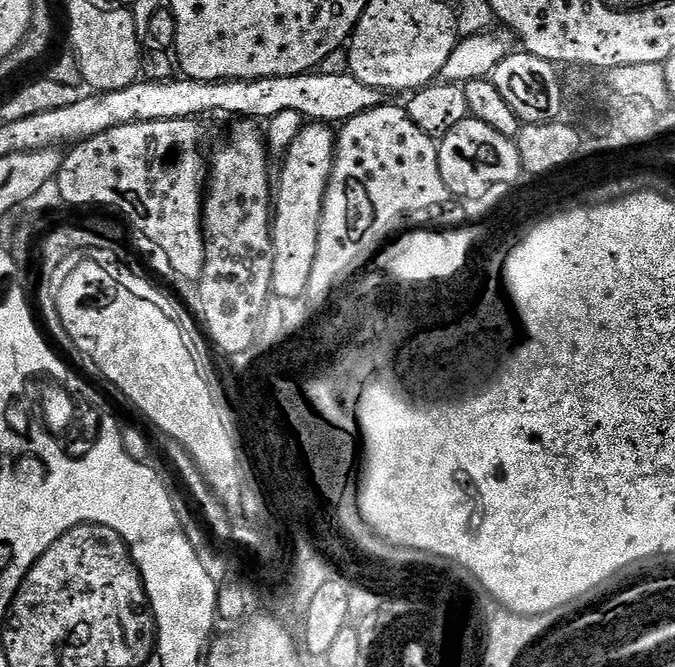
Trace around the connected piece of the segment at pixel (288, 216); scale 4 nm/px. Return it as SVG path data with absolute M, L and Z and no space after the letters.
M319 122L305 123L292 145L283 153L284 165L278 168L278 183L274 188L274 215L272 217L272 245L274 246L274 278L272 291L284 302L303 297L310 282L310 270L318 250L318 230L322 218L322 202L336 157L337 133L329 125Z

